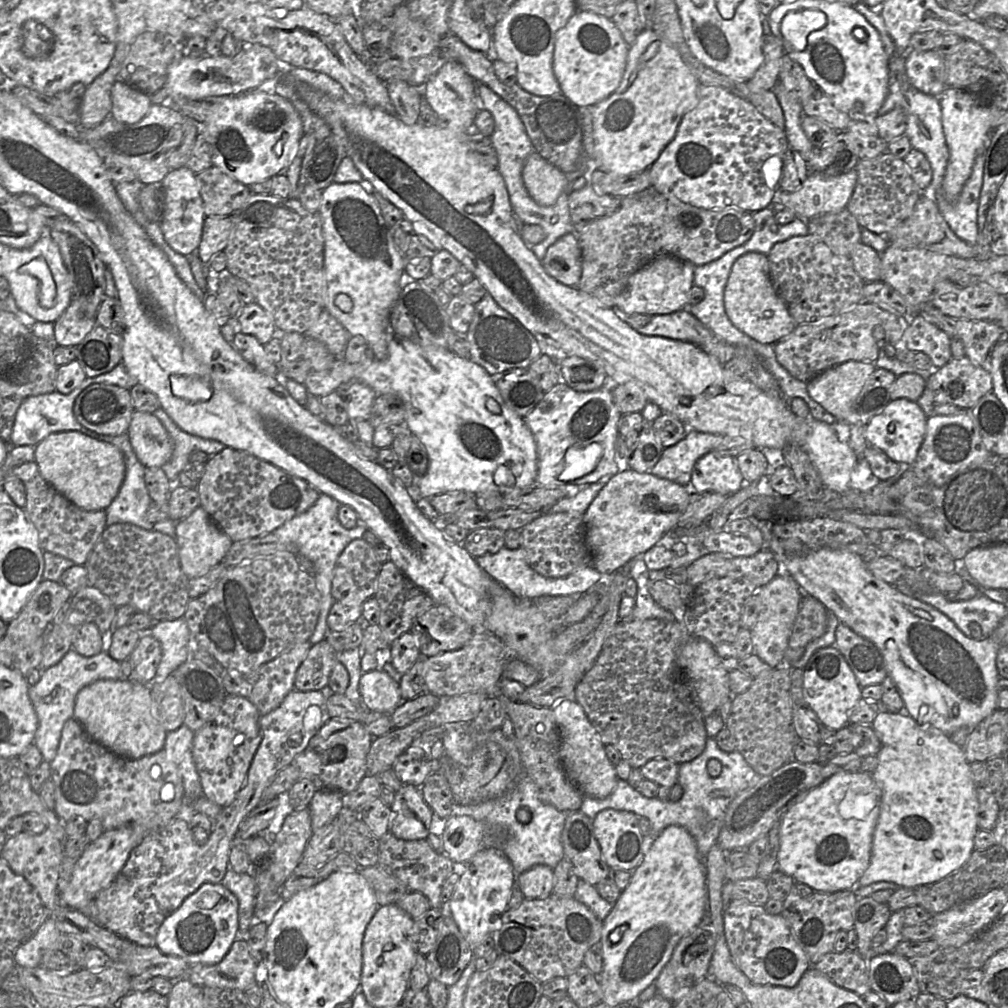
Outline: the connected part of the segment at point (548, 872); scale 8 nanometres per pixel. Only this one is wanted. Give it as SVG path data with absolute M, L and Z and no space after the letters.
M538 864L517 877L517 885L520 887L524 898L545 898L553 893L553 870L543 864Z

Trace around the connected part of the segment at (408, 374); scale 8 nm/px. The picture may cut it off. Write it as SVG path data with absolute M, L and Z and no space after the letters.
M393 333L392 340L388 344L387 356L384 359L375 360L367 367L349 364L343 357L336 358L334 365L330 369L320 372L311 372L306 378L304 385L310 394L320 398L336 392L341 386L350 385L356 381L365 383L377 394L395 394L403 401L406 411L405 423L403 425L409 429L412 435L418 438L424 446L429 458L428 472L422 478L416 479L415 482L421 497L431 498L435 495L459 491L472 495L483 492L499 492L501 495L505 495L511 490L522 490L536 483L538 454L533 433L526 425L525 420L505 403L491 376L482 367L471 360L461 358L447 348L419 345L400 338Z

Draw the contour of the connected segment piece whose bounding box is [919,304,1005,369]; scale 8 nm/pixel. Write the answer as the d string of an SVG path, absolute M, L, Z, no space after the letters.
M931 304L924 305L919 313L925 320L947 333L950 338L961 340L965 356L973 364L988 369L989 353L1005 334L997 323L988 320L955 319L943 314Z

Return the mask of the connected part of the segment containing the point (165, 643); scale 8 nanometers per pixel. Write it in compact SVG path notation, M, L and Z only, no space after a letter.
M184 618L156 621L150 634L156 638L162 648L162 657L152 683L160 683L171 675L180 665L189 660L190 631Z

